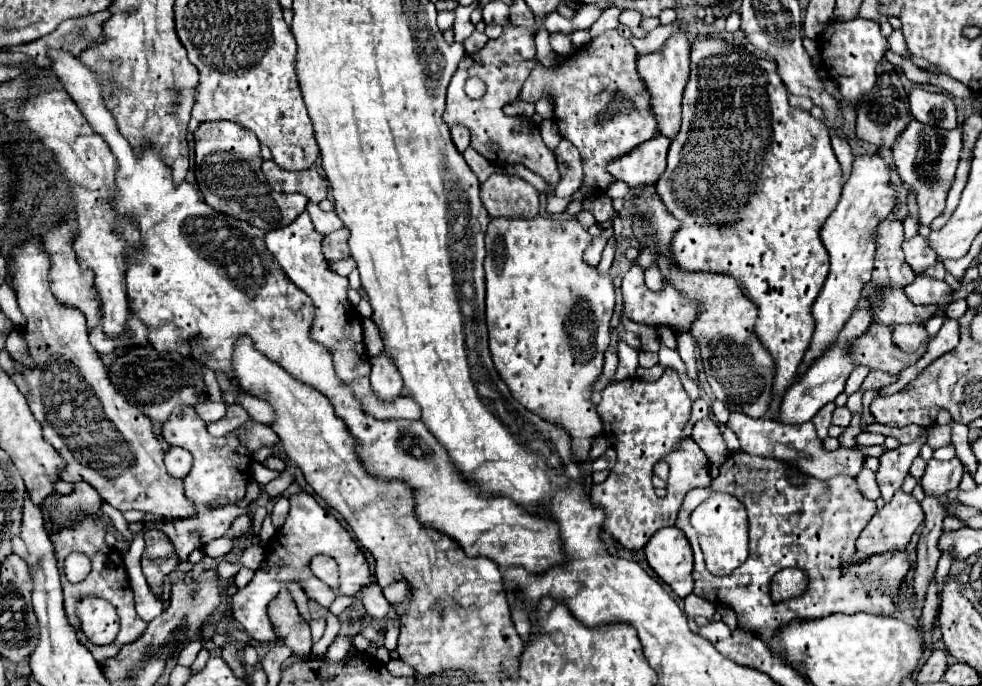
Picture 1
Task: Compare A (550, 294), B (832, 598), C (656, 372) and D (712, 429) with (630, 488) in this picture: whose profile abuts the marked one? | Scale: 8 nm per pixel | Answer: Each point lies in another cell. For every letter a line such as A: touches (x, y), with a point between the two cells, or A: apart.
A: touches (600, 417)
B: touches (685, 497)
C: touches (650, 380)
D: touches (701, 449)

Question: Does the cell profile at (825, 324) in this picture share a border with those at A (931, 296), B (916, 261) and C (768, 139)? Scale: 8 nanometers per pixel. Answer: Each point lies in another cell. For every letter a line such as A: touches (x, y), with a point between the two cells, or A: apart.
A: apart
B: apart
C: touches (824, 280)

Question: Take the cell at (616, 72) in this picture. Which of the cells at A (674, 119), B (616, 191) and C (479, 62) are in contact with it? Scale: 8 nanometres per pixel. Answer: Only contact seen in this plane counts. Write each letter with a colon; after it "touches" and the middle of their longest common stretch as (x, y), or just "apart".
A: touches (647, 94)
B: touches (608, 186)
C: touches (525, 81)

